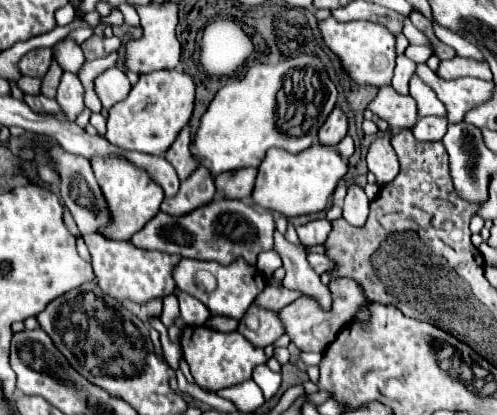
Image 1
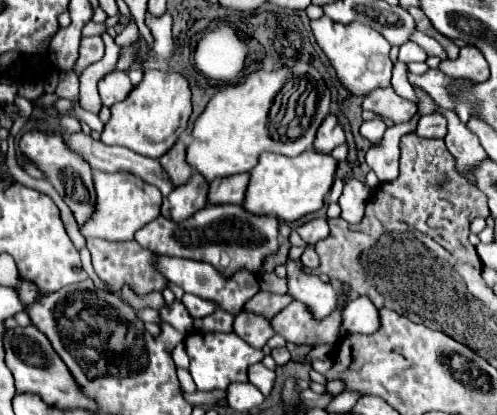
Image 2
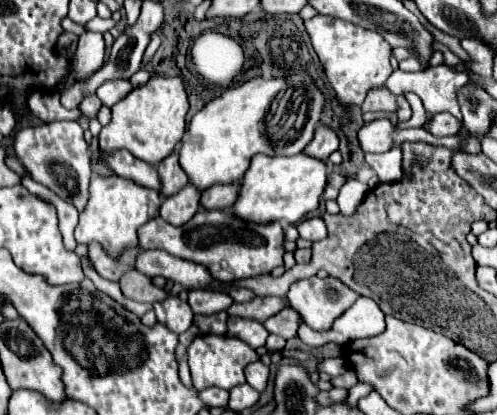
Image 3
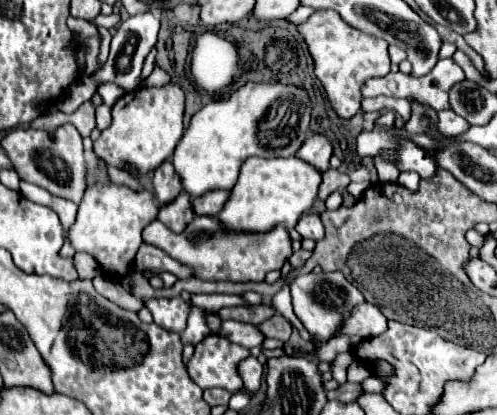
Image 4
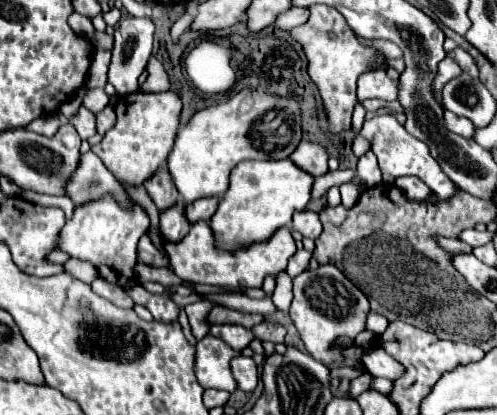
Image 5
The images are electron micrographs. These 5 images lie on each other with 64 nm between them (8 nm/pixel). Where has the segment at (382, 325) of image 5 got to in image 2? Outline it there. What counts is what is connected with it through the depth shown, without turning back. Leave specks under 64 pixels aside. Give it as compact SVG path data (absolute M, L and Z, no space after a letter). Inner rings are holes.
M358 296L356 300L350 300L348 306L344 308L344 320L340 324L338 340L346 332L370 334L378 328L380 328L380 318L378 318L378 310L374 308L372 300L368 300L368 296Z

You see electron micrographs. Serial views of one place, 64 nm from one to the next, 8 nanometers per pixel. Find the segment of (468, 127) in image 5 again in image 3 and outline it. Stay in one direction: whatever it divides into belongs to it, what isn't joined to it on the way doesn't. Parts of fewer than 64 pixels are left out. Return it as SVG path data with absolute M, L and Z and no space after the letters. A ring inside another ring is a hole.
M440 112L440 114L434 114L424 128L434 136L452 136L452 134L458 134L458 130L462 130L462 120L458 120L448 112Z

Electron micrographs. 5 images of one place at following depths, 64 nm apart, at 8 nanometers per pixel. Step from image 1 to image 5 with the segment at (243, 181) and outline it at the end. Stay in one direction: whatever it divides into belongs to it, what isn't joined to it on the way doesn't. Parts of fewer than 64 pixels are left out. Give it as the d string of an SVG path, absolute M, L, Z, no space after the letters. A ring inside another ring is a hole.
M200 198L184 206L184 216L186 220L190 220L190 224L198 220L210 220L210 216L216 212L216 206L218 206L218 198Z

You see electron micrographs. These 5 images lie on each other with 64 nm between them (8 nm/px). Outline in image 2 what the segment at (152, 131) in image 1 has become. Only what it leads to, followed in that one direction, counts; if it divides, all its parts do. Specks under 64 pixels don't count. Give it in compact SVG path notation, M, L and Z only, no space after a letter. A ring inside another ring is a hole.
M148 70L144 74L144 80L128 94L128 98L116 102L110 110L112 118L104 126L104 132L100 136L104 144L122 144L136 154L160 158L176 144L176 140L188 126L188 118L192 112L190 88L182 74Z

